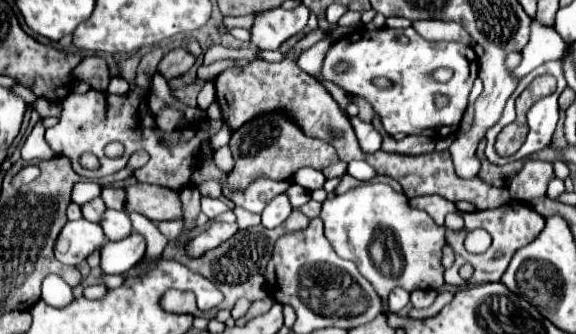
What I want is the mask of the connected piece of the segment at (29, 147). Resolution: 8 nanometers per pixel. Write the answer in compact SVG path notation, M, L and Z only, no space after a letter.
M37 123L35 129L31 131L31 135L27 137L23 149L21 149L21 159L25 159L25 161L31 161L31 159L49 159L49 157L56 155L54 151L49 149L49 145L45 143L43 133L45 133L45 129Z

